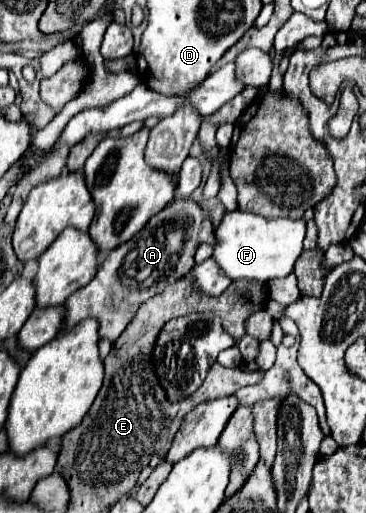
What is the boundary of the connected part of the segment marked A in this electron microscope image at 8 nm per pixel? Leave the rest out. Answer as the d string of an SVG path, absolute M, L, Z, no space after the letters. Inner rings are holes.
M176 197L160 213L156 213L140 233L136 233L124 245L112 249L100 265L96 277L86 287L68 297L68 301L64 303L64 331L76 327L86 317L96 317L100 321L100 337L116 341L144 301L164 291L164 287L172 281L182 279L188 269L196 265L194 253L200 243L216 245L210 215L204 211L202 217L202 207L196 201Z

